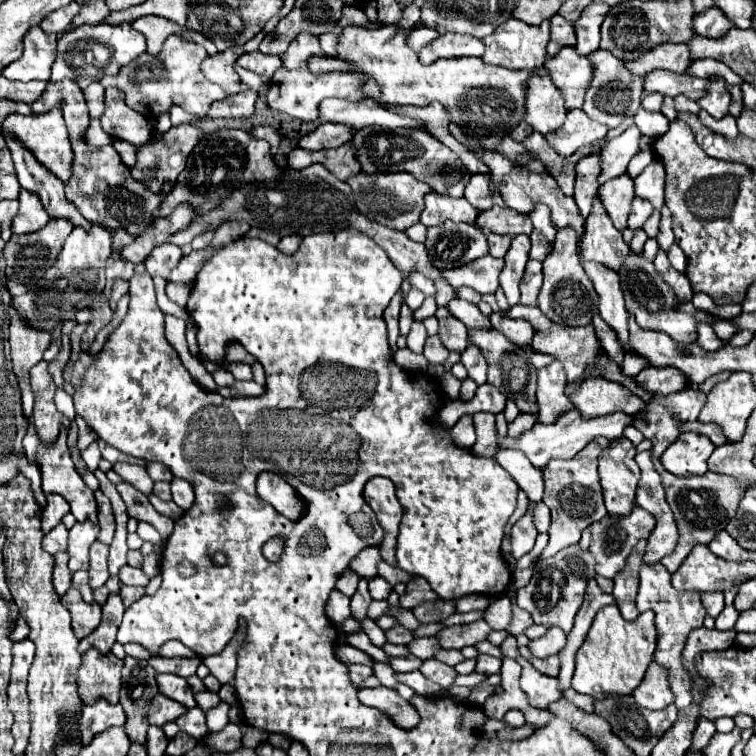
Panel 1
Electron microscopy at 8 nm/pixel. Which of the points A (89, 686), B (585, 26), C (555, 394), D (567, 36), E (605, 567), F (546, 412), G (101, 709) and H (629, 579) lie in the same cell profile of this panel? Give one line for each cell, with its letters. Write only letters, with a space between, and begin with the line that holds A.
A
B
C F
D
E
G
H

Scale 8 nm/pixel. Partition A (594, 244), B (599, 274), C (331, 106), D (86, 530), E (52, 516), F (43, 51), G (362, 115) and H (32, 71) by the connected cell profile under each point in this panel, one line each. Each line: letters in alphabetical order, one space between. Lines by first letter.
A
B
C G
D
E
F H

